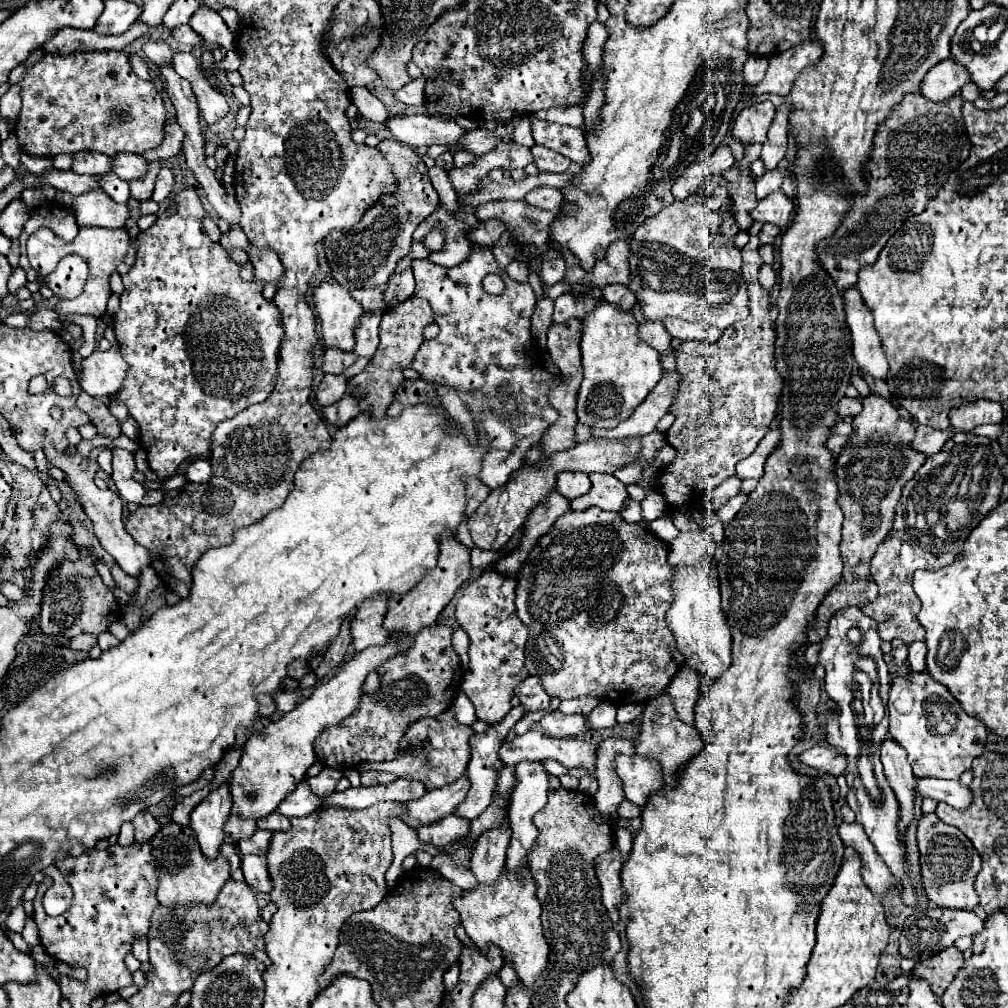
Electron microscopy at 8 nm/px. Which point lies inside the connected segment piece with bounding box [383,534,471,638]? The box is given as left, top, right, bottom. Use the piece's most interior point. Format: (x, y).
(421, 607)

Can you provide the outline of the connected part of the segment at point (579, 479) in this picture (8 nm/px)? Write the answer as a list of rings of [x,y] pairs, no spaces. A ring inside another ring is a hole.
[[[563,472],[561,476],[557,476],[557,490],[571,500],[587,494],[589,488],[591,488],[591,480],[583,472]]]

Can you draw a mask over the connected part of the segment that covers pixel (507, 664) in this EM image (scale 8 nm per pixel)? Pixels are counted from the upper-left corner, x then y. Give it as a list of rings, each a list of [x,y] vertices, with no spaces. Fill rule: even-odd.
[[[495,570],[483,572],[473,580],[457,602],[457,622],[471,638],[469,648],[469,672],[463,676],[461,690],[469,696],[477,710],[477,718],[487,724],[497,724],[511,710],[513,688],[527,678],[525,668],[525,644],[527,634],[525,624],[515,616],[515,586],[517,580],[497,574]]]

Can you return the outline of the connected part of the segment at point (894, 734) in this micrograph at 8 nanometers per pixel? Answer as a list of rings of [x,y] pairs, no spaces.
[[[927,672],[913,674],[905,684],[891,686],[889,736],[905,748],[915,778],[959,780],[959,776],[971,768],[971,762],[985,750],[987,732],[987,726],[967,716],[949,690]]]

